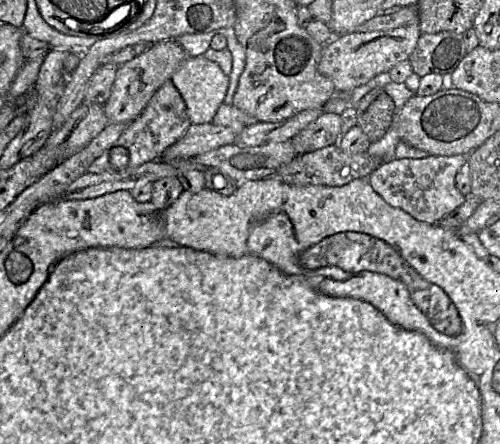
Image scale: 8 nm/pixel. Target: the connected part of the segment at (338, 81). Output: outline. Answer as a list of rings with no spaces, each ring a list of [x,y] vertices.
[[[418,24],[385,31],[357,32],[335,36],[323,48],[318,71],[329,78],[337,93],[350,93],[381,73],[388,73],[398,63],[408,60],[421,36]]]

